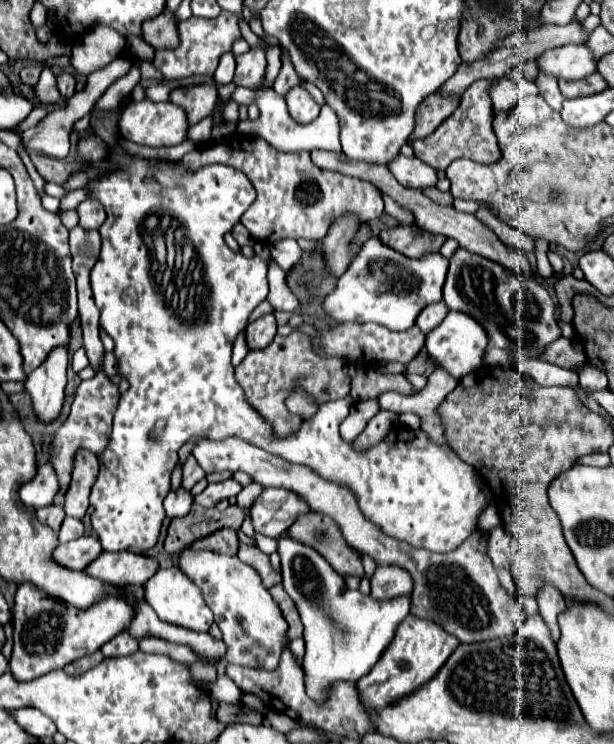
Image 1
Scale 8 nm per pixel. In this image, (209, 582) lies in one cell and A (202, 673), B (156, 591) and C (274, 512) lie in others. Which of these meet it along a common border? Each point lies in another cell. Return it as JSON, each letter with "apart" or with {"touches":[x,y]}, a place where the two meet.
{"A":{"touches":[215,669]},"B":{"touches":[200,589]},"C":"apart"}

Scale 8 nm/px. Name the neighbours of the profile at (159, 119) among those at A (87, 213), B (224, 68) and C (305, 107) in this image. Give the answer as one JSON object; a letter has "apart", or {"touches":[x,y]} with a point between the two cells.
{"A":"apart","B":"apart","C":"apart"}

